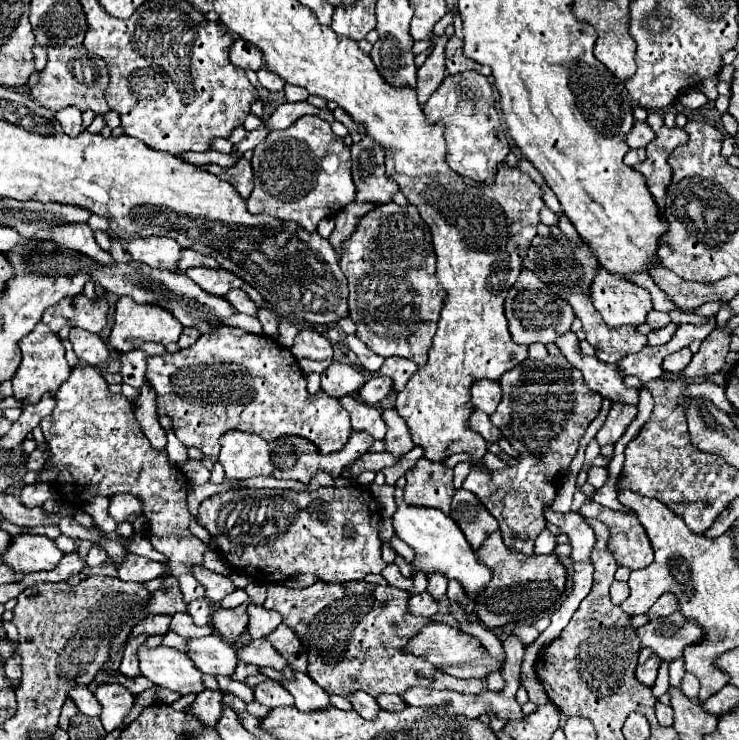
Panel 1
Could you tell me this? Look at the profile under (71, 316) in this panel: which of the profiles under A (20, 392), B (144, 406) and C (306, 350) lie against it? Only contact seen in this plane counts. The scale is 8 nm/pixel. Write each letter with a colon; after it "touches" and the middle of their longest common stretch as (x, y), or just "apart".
A: touches (48, 327)
B: apart
C: apart

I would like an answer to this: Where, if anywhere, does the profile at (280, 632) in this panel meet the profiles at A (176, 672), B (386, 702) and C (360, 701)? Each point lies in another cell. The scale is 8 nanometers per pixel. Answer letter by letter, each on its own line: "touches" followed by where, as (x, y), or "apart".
A: apart
B: apart
C: apart

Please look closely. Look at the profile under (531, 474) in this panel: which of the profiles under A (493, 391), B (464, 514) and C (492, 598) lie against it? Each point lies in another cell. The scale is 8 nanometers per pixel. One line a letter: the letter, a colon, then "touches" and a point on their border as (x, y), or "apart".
A: touches (500, 400)
B: touches (483, 505)
C: touches (509, 546)

